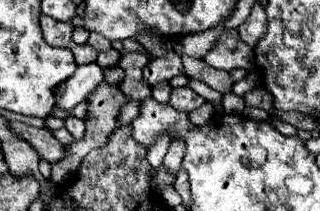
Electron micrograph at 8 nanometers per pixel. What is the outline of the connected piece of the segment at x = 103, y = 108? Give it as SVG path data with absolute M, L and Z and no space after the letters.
M105 79L99 83L99 87L97 87L97 89L93 91L93 95L89 95L89 99L87 99L87 115L83 117L83 121L85 121L85 135L83 135L83 139L79 139L79 141L75 141L75 143L69 145L69 155L67 155L67 159L63 159L63 163L61 163L67 171L51 171L51 177L53 177L55 183L67 181L71 175L75 175L75 169L79 167L81 159L83 159L89 151L101 149L101 147L109 141L109 135L111 135L115 129L119 129L119 121L117 121L119 111L121 111L121 107L123 107L125 103L129 103L129 101L131 101L131 99L129 99L127 95L123 95L123 91L121 91L119 85L111 85L111 83L107 83Z

